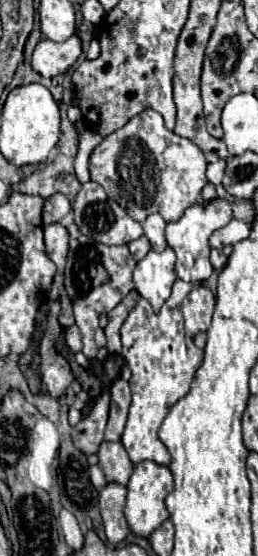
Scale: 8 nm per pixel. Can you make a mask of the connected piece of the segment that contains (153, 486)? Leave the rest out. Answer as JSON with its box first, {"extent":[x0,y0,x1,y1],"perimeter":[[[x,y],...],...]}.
{"extent":[124,461,174,537],"perimeter":[[[142,461],[134,467],[134,473],[132,473],[126,487],[128,487],[126,509],[124,509],[126,521],[128,521],[134,535],[150,537],[152,531],[156,531],[164,521],[170,519],[170,515],[166,511],[166,505],[164,505],[164,499],[166,499],[166,493],[170,493],[174,489],[172,473],[170,473],[168,467],[156,465],[154,461]]]}

